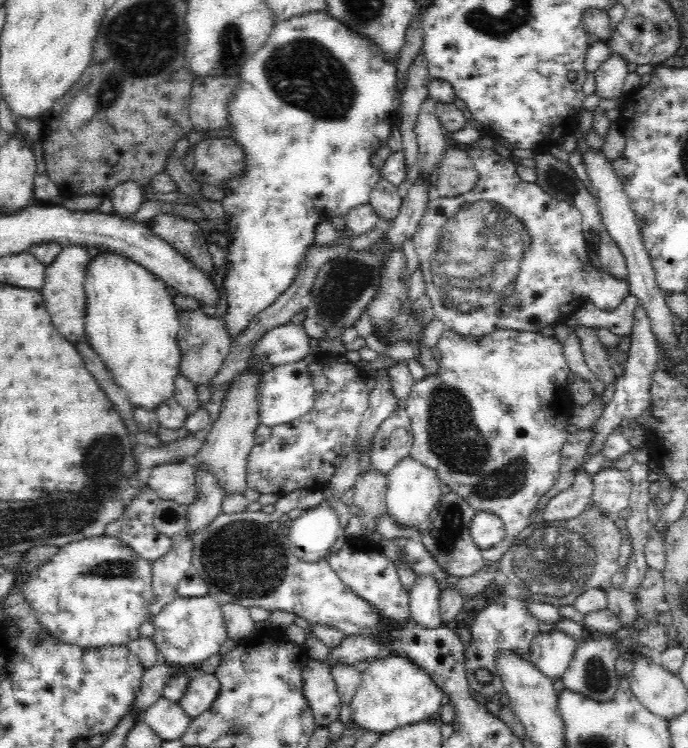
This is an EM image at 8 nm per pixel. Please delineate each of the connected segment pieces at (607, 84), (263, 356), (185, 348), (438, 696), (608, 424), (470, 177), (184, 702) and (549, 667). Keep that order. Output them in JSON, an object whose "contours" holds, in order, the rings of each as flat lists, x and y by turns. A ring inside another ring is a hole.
{"contours":[[[610,49,608,57,593,72,598,96,600,98,624,97,622,86,632,68,620,53]],[[286,323,270,329,255,344,252,357,274,367,298,362,310,352,310,338,301,325]],[[202,308,177,311,179,327,177,330,177,345,180,349,180,374,188,378,196,386,208,384,208,380,220,370,222,361,229,353,229,334,223,325,223,319,208,317,202,312]],[[398,654,375,659,362,672,361,683,350,702,351,717,366,730,388,732,427,719,438,712,444,691,412,660]],[[638,304,636,314,634,316,634,326,632,326,631,343,629,346,629,355,627,356,626,368,624,372,617,377,615,384,615,392,611,397,611,401,605,406,602,417,598,418,598,422,594,428,594,442,589,456,602,450,607,436,612,432,616,426,620,425,622,420,635,420,642,417,650,408,650,390,653,382,654,374,660,369,659,355,658,355,658,339,652,331,651,320,647,317,645,308]],[[448,147,435,172,435,186,440,197,455,197,472,190,479,180,468,150]],[[199,672,190,679,185,693,177,703,190,718,200,716,210,710,218,689,218,679,213,674]],[[538,631,529,644,527,659,548,678,561,677,572,660,577,642,563,631]]]}

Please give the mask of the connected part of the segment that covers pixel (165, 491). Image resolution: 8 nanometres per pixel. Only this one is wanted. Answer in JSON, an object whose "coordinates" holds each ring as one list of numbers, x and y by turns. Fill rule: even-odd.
{"coordinates":[[184,460,176,464,164,464,152,469,148,486,161,499,173,500,190,507,196,500,193,464]]}

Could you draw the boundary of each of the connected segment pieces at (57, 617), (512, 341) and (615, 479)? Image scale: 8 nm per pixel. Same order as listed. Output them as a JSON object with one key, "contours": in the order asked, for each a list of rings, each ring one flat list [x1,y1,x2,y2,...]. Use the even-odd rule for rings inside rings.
{"contours":[[[98,536,86,538,86,540,74,541,66,546,60,548,60,552,48,562,48,564,42,564,42,568,38,568,36,572,32,574,27,574,26,580,18,584,18,591,22,591,28,599,28,603,32,605,34,613,38,615,38,623,50,632,50,634,60,640,61,642,66,642,67,644,72,644,73,646,79,647,92,647,98,648,106,645,121,645,127,644,129,640,134,640,141,636,140,628,144,622,150,622,150,604,154,598,154,591,152,591,152,567,151,562,138,556,122,539,116,538,114,536]],[[500,329,489,332,488,335,479,337,464,337,451,330,445,330,444,334,438,339,437,346,440,349,441,357,438,360,438,372,426,373,415,384,408,394,408,398,403,402,402,407,410,420,411,435,413,446,410,457,418,460,436,471,446,490,454,490,458,496,466,499,466,502,477,512,492,512,498,516,504,524,504,538,491,549,481,551,484,566,492,568,499,566,499,562,513,546,515,540,522,532,529,531,531,527,531,515,533,514,540,496,557,483,562,462,562,450,568,442,568,420,571,411,575,408,572,399,569,397,568,375,571,373,570,365,566,361,564,345,555,336,545,336,538,332,518,331,512,329]],[[607,464,605,468,593,475,591,500,600,505,600,509,612,520,619,518,619,512,628,508,630,494,634,488,628,470,620,470]]]}

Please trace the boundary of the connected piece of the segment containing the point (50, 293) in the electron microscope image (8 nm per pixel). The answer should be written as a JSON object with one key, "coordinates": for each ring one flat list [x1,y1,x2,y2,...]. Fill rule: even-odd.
{"coordinates":[[68,246,62,247,58,256,44,267,44,280,40,293,48,314,54,320,54,328,60,332,60,336,64,336,68,340,80,340,82,336,86,336,85,276,89,260,90,257,86,253,86,247]]}

